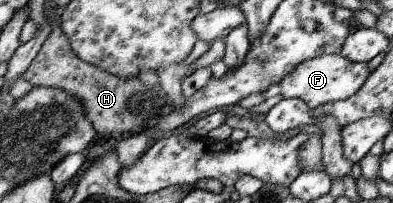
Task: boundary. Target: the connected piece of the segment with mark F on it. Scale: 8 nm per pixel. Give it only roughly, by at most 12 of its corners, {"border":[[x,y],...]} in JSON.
{"border":[[341,54],[297,64],[277,88],[313,111],[363,88],[365,62]]}

